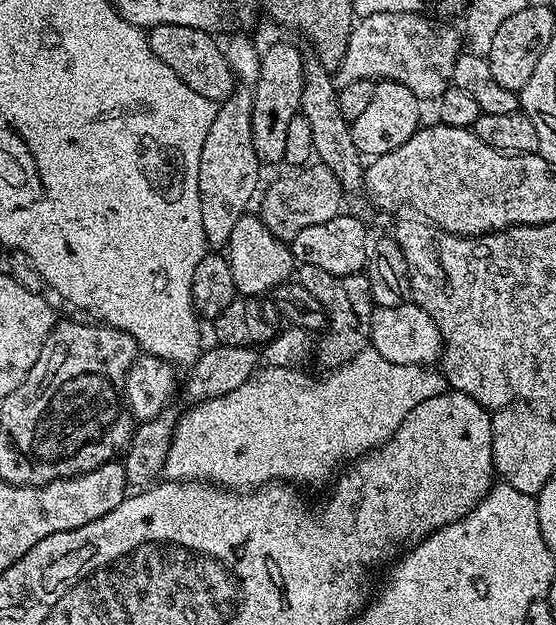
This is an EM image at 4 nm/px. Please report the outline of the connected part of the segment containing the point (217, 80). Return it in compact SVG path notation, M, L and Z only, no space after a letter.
M157 26L147 32L147 41L157 58L189 86L189 90L197 90L201 98L209 98L222 102L229 98L236 90L237 81L233 70L221 44L215 41L216 37L205 30L197 30L193 26Z

